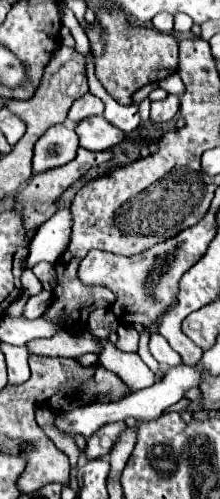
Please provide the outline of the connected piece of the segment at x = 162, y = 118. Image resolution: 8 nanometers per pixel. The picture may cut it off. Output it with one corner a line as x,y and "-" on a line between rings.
167,96
165,100
151,102
151,120
153,122
167,122
175,116
179,108
179,98
177,96

